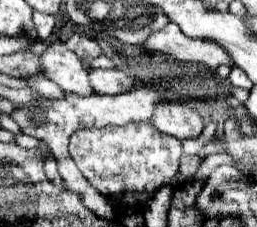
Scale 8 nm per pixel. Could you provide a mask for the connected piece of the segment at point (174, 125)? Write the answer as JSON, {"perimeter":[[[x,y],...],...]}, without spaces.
{"perimeter":[[[166,103],[158,105],[150,121],[158,131],[174,135],[178,139],[194,139],[204,131],[204,119],[188,103]]]}

